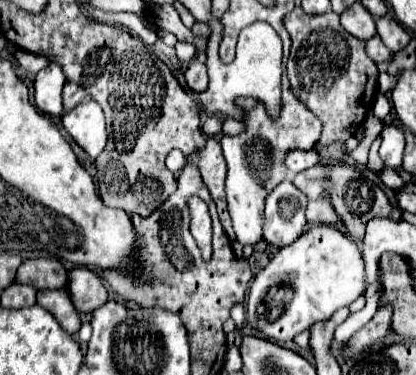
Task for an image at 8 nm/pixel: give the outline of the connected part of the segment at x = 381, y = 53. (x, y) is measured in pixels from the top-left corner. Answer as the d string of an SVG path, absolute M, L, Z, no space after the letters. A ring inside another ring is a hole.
M379 35L371 37L371 39L365 43L365 49L367 49L367 55L369 55L375 63L385 63L385 61L391 57L391 51L383 45L383 41L379 39Z

